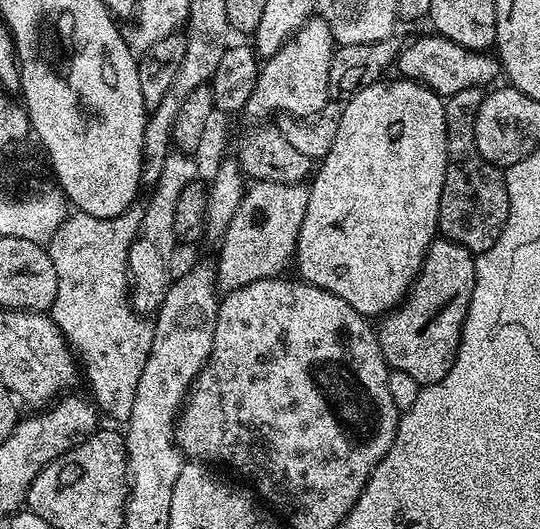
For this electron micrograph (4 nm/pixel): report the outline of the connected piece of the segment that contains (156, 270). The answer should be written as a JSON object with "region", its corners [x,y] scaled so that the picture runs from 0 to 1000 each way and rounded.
{"region":[[[317,285],[302,308],[302,331],[281,352],[276,382],[265,388],[261,433],[239,469],[239,558],[243,575],[263,595],[289,594],[302,573],[313,541],[324,529],[320,491],[328,486],[331,457],[324,444],[324,389],[346,346],[367,340],[365,304],[356,287]]]}

